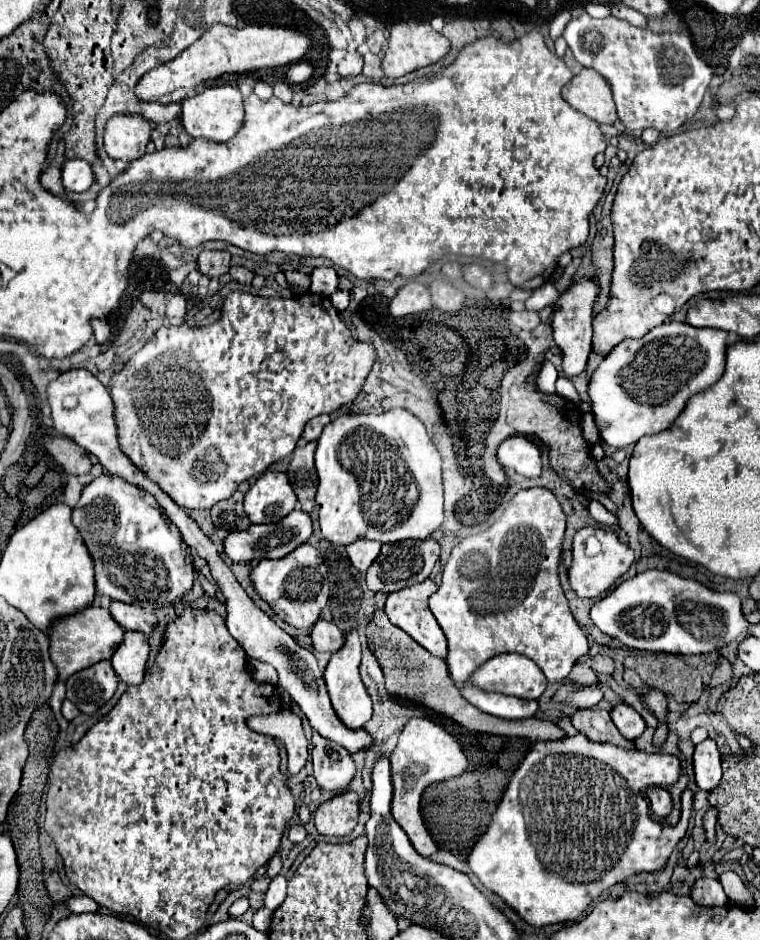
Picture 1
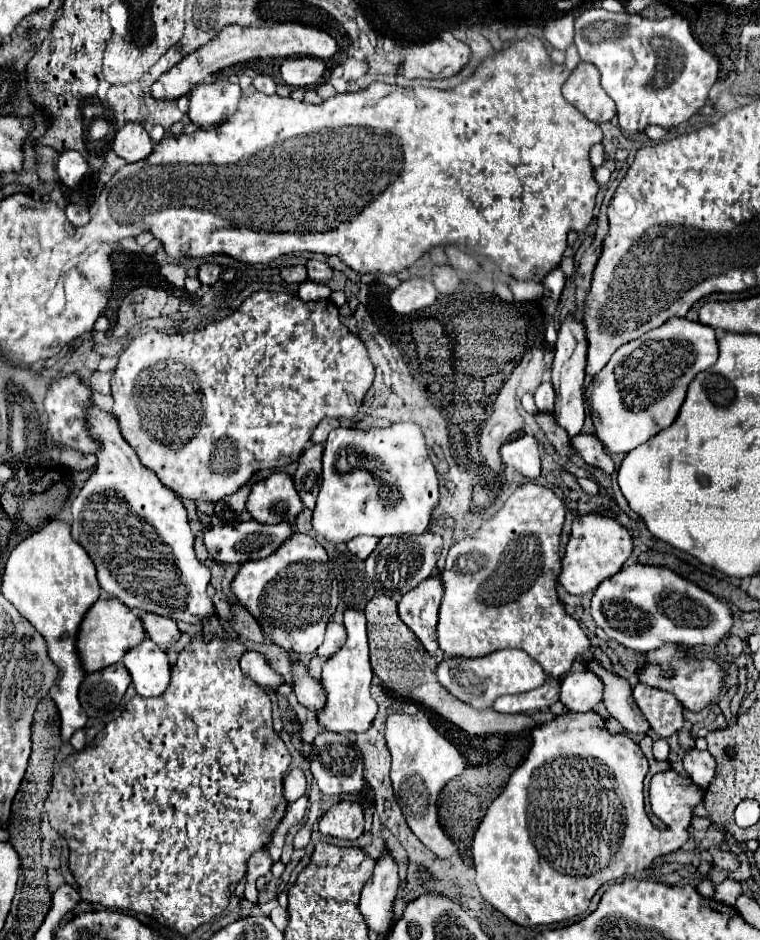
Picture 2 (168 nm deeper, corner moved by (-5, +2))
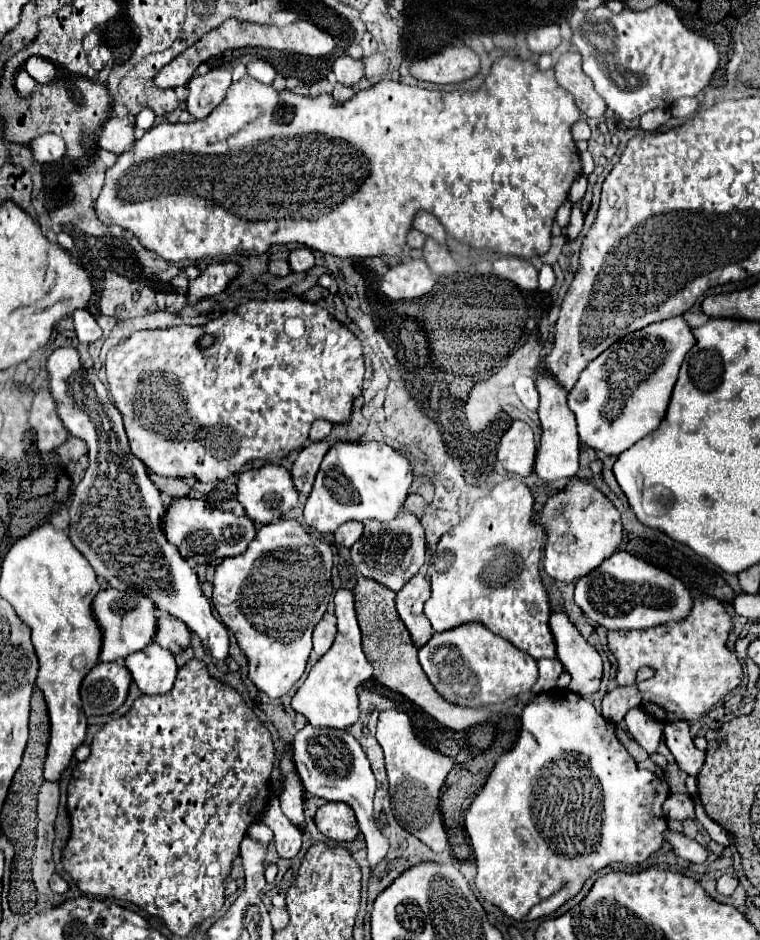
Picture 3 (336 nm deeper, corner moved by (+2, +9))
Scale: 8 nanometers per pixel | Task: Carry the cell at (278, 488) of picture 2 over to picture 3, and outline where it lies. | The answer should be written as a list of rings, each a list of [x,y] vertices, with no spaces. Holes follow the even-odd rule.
[[[267,464],[259,470],[249,470],[239,474],[237,480],[237,488],[239,488],[239,502],[245,508],[245,514],[261,524],[269,524],[275,522],[279,518],[283,518],[289,510],[293,510],[297,506],[297,492],[295,486],[291,482],[291,474],[283,468],[283,466],[275,466],[275,464]]]

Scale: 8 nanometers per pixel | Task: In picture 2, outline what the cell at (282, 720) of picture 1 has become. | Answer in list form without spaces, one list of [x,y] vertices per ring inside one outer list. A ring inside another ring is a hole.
[[[292,769],[284,779],[284,797],[288,803],[300,799],[306,793],[306,777],[302,769]]]

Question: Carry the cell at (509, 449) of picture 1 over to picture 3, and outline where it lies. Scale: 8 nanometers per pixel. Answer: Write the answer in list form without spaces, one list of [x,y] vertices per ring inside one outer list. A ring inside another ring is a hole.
[[[515,420],[497,446],[497,460],[511,474],[527,478],[533,472],[535,452],[533,430],[523,420]]]

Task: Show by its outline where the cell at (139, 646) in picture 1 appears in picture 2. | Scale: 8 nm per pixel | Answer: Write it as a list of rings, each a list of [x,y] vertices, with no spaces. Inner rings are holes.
[[[146,639],[138,647],[126,653],[124,665],[132,675],[132,683],[142,697],[158,697],[166,691],[172,675],[166,653]]]

